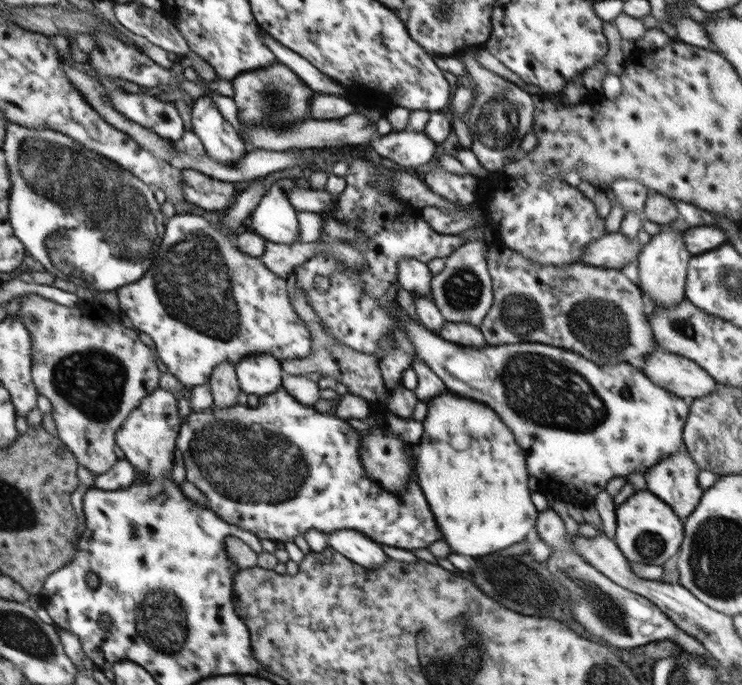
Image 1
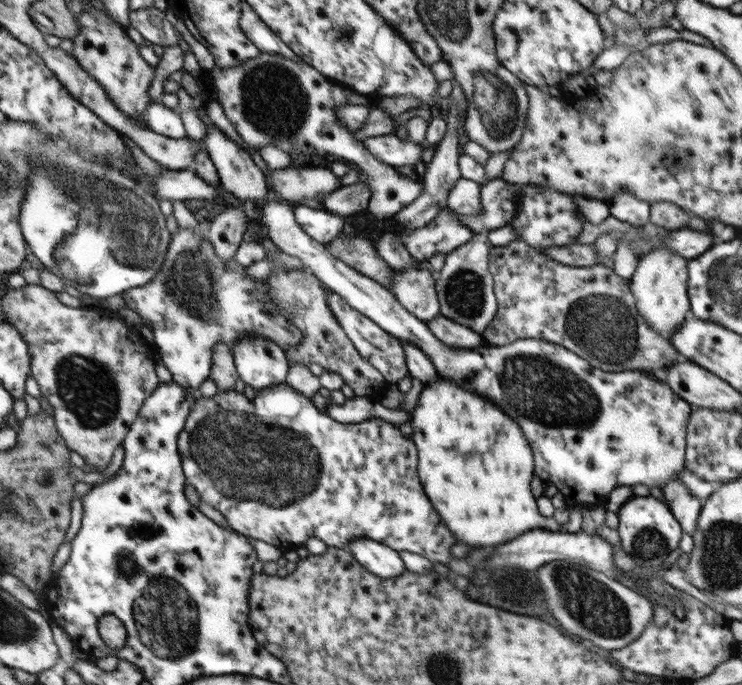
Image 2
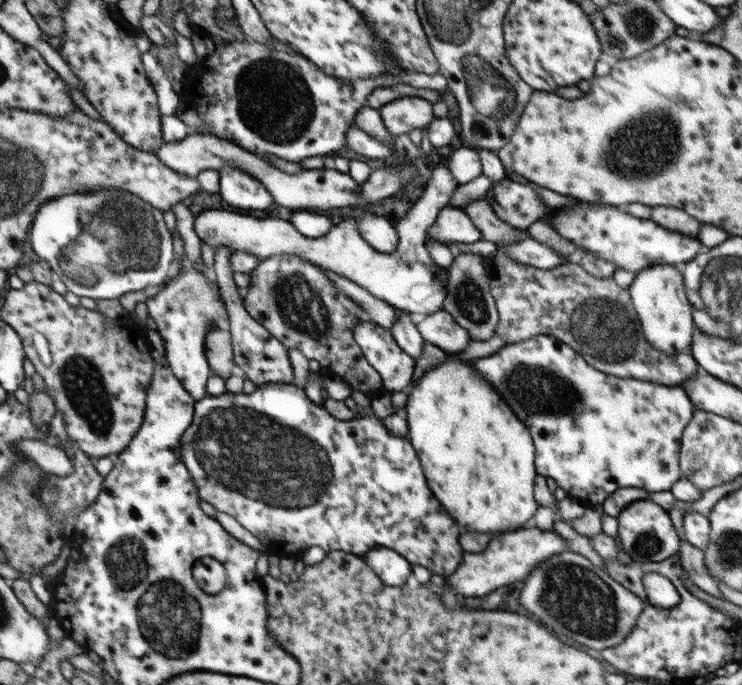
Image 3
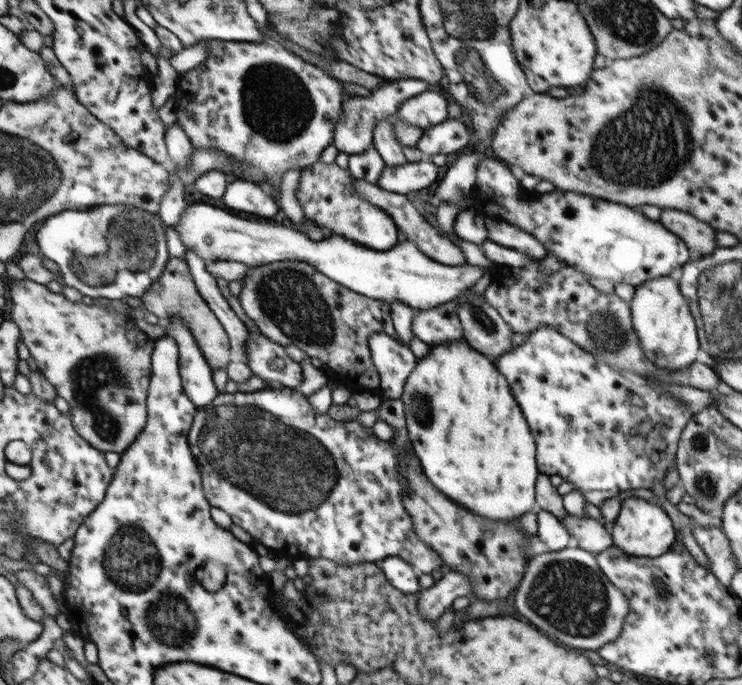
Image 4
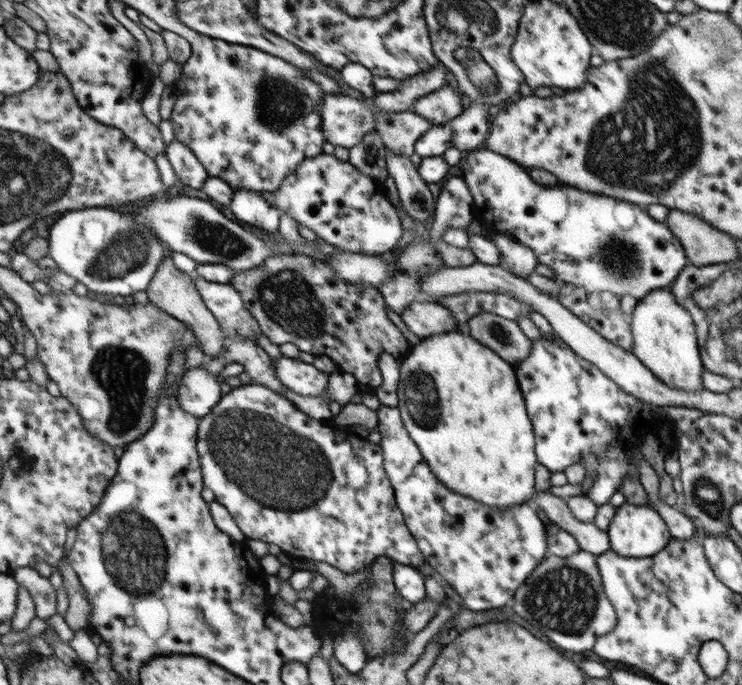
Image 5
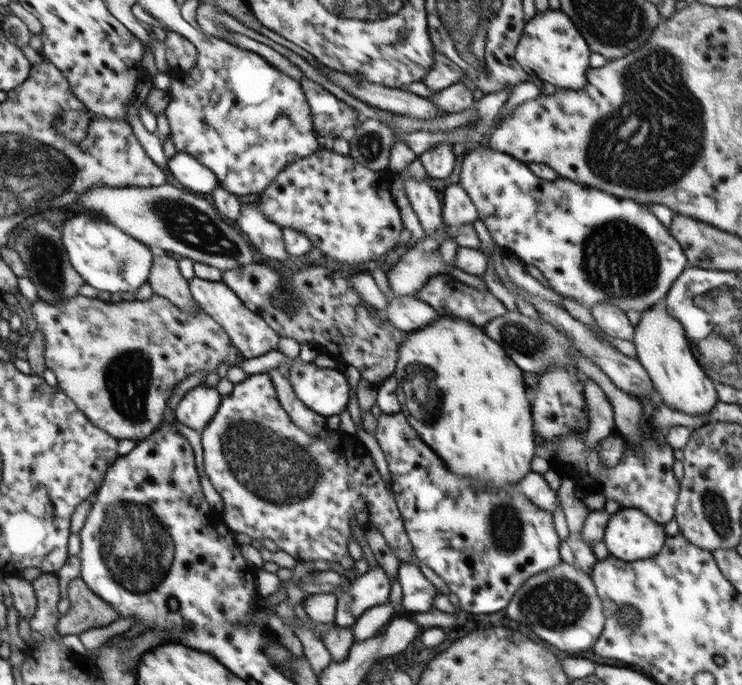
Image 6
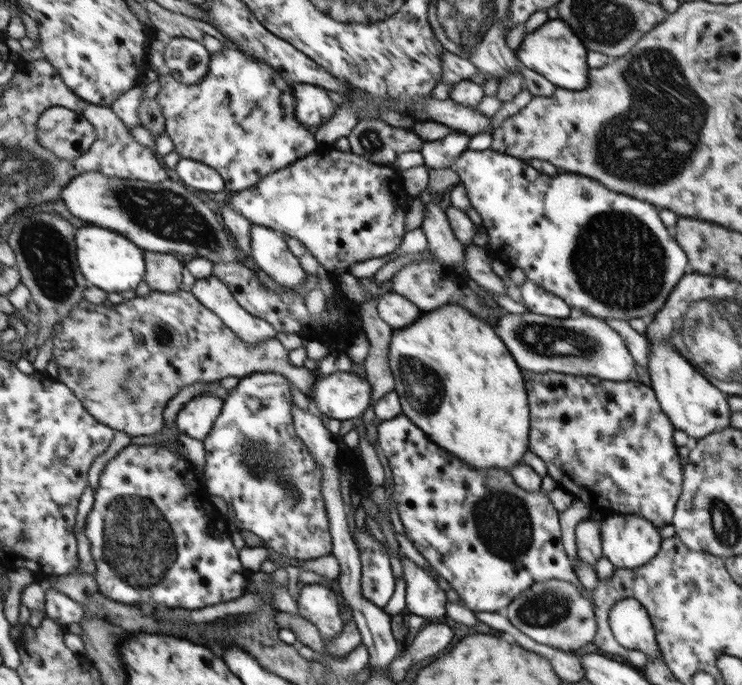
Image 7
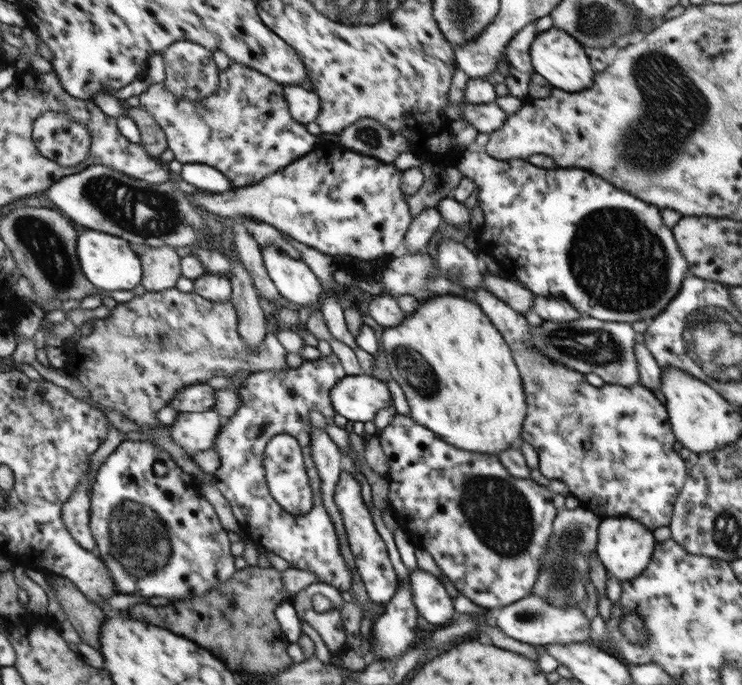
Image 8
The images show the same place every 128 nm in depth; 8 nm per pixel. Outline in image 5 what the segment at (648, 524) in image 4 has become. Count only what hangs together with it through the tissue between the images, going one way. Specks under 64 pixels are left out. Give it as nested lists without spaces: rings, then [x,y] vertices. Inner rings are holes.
[[[624,503],[616,509],[614,518],[607,530],[610,549],[616,554],[630,558],[644,558],[654,556],[660,552],[672,538],[666,521],[652,506]]]

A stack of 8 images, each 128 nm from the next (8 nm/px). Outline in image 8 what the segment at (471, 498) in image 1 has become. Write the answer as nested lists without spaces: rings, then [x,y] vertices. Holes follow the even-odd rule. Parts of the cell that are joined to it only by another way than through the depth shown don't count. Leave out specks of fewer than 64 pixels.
[[[452,294],[434,296],[420,304],[398,327],[384,328],[382,343],[386,364],[392,378],[404,391],[410,416],[418,424],[438,434],[446,445],[470,453],[498,456],[514,444],[522,444],[520,437],[528,408],[522,378],[508,343],[473,299]]]

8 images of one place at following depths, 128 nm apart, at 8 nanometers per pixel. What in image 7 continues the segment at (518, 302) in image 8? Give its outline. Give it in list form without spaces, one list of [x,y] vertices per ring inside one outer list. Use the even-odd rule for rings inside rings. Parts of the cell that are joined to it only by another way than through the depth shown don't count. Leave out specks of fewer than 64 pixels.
[[[468,245],[464,253],[464,267],[474,282],[485,290],[498,294],[508,294],[506,284],[492,268],[493,258],[488,250],[476,245]]]

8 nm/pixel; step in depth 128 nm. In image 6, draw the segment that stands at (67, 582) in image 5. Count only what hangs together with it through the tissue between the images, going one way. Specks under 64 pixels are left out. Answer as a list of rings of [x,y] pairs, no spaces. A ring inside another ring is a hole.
[[[81,577],[67,584],[66,594],[69,596],[70,609],[60,615],[56,623],[56,630],[61,636],[79,635],[88,629],[109,625],[120,618],[112,605],[96,596]]]

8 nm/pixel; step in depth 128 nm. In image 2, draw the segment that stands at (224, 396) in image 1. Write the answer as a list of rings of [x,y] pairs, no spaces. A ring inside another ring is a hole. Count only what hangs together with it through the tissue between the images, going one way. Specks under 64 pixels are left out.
[[[218,342],[214,346],[209,378],[212,378],[219,390],[223,392],[237,390],[237,385],[240,383],[233,352],[224,342]]]

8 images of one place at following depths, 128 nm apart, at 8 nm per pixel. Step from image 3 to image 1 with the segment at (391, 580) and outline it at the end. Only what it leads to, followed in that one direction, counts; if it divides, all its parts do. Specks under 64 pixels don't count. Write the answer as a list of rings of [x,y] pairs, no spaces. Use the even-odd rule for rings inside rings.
[[[340,529],[328,533],[329,546],[342,556],[360,566],[376,569],[386,563],[388,554],[380,544],[352,529]]]

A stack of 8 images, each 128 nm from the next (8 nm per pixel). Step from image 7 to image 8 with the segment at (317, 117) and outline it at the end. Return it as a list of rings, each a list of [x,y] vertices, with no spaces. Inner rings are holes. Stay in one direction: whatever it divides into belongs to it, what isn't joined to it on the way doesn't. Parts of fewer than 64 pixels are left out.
[[[296,84],[284,85],[284,97],[292,118],[303,125],[314,122],[320,114],[320,95],[314,90]]]

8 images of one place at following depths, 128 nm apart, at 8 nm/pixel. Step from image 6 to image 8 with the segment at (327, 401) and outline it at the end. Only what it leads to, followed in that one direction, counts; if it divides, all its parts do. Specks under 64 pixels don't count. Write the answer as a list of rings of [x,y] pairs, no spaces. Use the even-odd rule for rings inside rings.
[[[346,375],[330,389],[330,402],[336,414],[352,422],[374,420],[380,409],[392,405],[387,383],[372,375]]]

